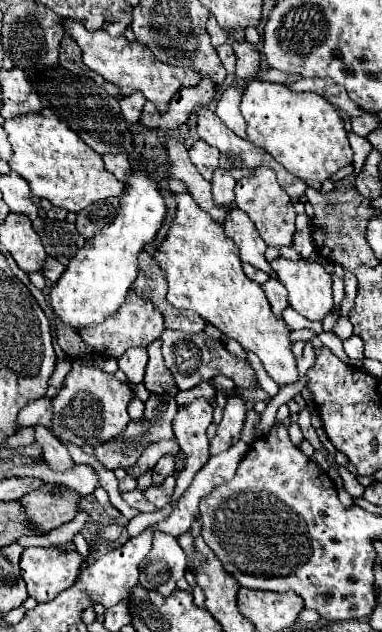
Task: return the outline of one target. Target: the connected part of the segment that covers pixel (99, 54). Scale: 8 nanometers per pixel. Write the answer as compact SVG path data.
M64 20L64 30L68 30L76 40L76 44L80 46L82 60L90 70L98 72L104 80L116 84L124 96L142 92L146 100L154 102L156 108L162 112L166 112L166 104L170 104L170 100L180 88L198 86L202 80L202 76L196 70L162 64L148 46L142 46L140 42L128 42L124 36L110 38L106 32L100 30L88 32L82 22L74 22L74 20Z

